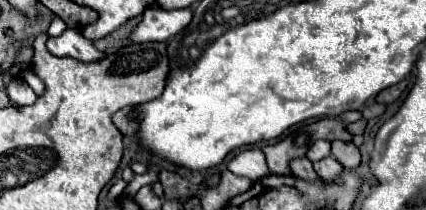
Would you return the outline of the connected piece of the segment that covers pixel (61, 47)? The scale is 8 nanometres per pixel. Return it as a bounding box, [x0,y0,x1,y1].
[47,29,103,61]

